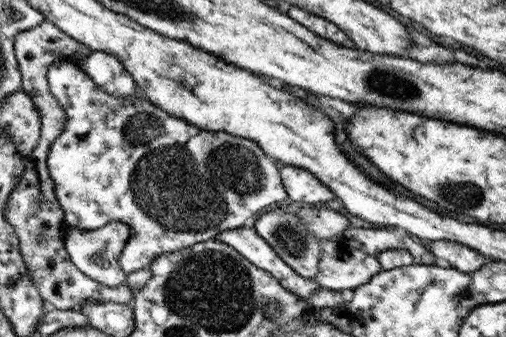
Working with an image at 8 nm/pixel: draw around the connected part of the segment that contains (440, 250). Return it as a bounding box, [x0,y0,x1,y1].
[428,240,487,273]

